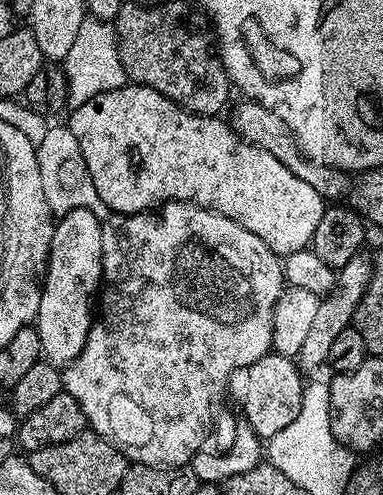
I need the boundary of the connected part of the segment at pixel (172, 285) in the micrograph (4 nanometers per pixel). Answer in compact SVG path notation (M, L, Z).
M167 202L157 211L157 213L111 213L100 226L100 253L102 255L102 287L100 289L100 305L97 307L96 317L91 321L88 340L82 342L82 351L80 352L80 356L76 356L76 360L67 362L62 370L62 384L65 393L70 394L72 400L76 400L76 404L80 404L80 408L86 417L87 427L104 440L108 440L113 444L115 448L125 456L127 463L137 464L139 466L165 466L167 468L185 467L193 460L194 453L196 453L197 450L206 442L206 433L210 430L210 417L214 414L214 397L225 388L226 381L229 380L230 374L236 373L237 370L238 373L245 371L246 367L251 366L253 362L260 360L265 356L265 354L271 353L274 344L274 341L272 340L274 309L278 303L278 297L282 295L284 289L284 275L282 273L283 259L279 257L279 255L274 254L272 248L268 248L268 244L264 244L264 240L260 240L260 236L256 236L256 232L248 232L248 228L240 228L240 224L236 224L236 220L228 220L228 216L217 214L214 210L205 210L204 207L196 206L193 202Z

